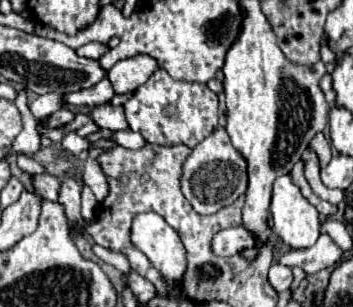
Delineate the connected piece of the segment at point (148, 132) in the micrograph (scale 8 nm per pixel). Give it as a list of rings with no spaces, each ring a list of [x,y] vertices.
[[[156,70],[136,94],[124,104],[126,120],[134,132],[140,132],[150,144],[186,144],[194,148],[218,124],[218,96],[200,82],[174,80],[166,70]]]

